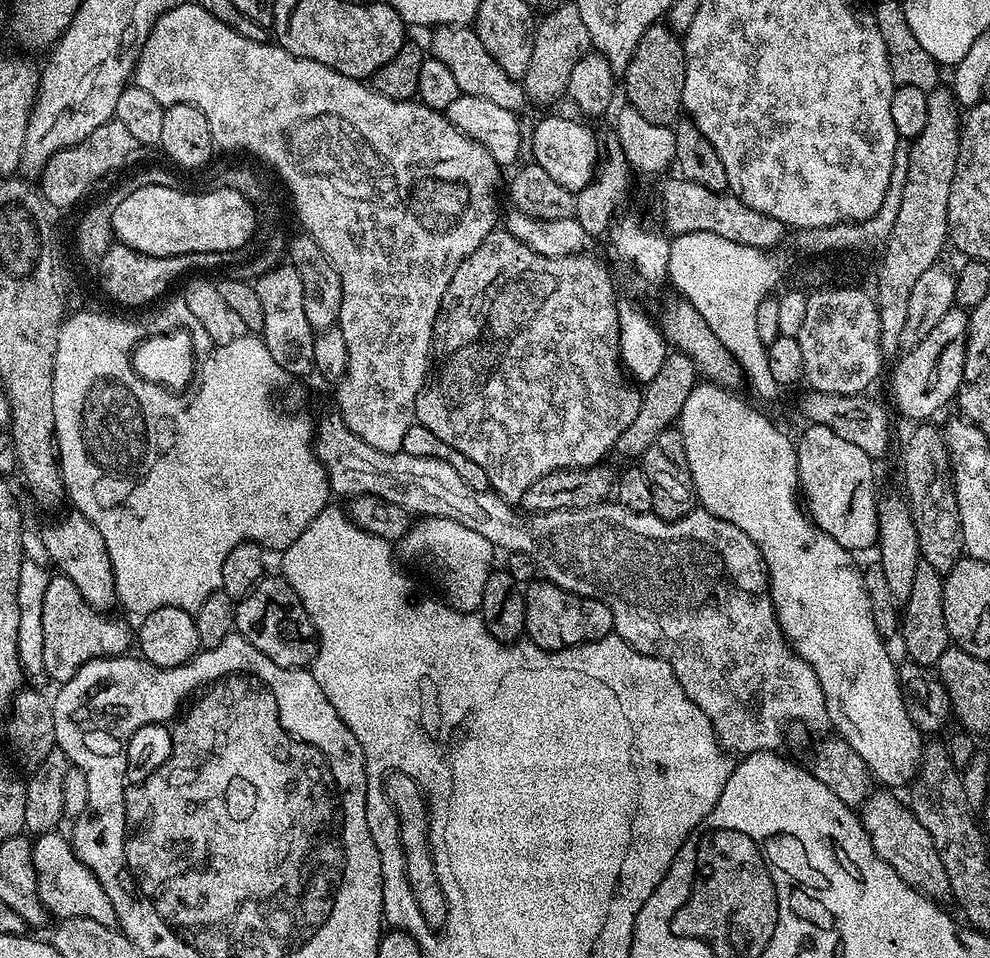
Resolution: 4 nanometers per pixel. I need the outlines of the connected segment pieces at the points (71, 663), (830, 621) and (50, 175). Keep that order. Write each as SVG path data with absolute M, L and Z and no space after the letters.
M56 574L49 579L46 594L42 598L42 672L57 685L65 684L82 666L92 660L106 660L110 656L123 656L129 651L128 643L133 643L134 632L128 629L128 624L108 612L99 612L82 594L78 594L78 586L70 582L70 578Z
M698 382L694 386L694 390L690 390L690 398L686 398L686 406L682 406L678 427L682 434L682 442L686 442L686 462L690 466L690 474L694 482L699 507L734 526L738 526L738 530L742 530L742 534L746 534L750 538L750 542L754 542L754 546L758 546L758 550L764 559L764 569L768 572L768 592L772 595L772 605L776 611L780 629L782 629L784 637L788 639L788 643L792 645L796 653L810 665L814 674L818 674L818 682L822 686L822 694L826 698L828 724L831 727L836 727L835 735L844 739L853 748L859 758L862 758L871 775L877 781L880 779L884 783L881 785L892 790L900 790L903 784L908 786L915 780L926 740L922 735L922 730L917 727L906 710L904 695L900 689L897 661L892 661L892 656L888 653L887 646L884 645L887 644L885 637L880 636L878 626L874 626L874 614L870 614L870 598L866 594L861 569L859 567L856 569L856 564L852 561L855 560L853 553L847 552L842 546L838 546L838 542L834 542L834 538L830 538L830 534L826 534L821 528L817 528L806 515L805 509L802 507L801 497L798 495L800 479L798 478L796 445L793 437L791 435L788 437L770 417L763 416L754 405L747 404L742 397L736 395L740 394L727 388L721 388L719 384Z
M115 118L107 120L94 130L94 134L82 138L82 142L73 148L58 150L52 155L38 177L38 191L53 209L68 208L78 203L103 176L110 175L115 168L134 163L139 152L142 152L142 145L136 141L134 134L130 134L130 130L126 130L126 126Z

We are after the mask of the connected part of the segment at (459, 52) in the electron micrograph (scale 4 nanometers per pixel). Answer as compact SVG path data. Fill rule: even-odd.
M442 24L431 33L431 36L431 59L443 62L449 67L458 82L458 90L461 94L486 98L486 102L495 102L504 110L523 113L524 104L529 103L523 83L510 78L510 74L506 74L506 70L502 70L502 66L498 66L498 62L490 58L490 53L486 51L486 46L482 46L482 38L478 38L475 27L466 24Z

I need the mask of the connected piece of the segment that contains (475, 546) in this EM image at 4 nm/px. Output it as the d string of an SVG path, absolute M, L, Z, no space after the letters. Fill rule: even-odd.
M426 516L417 519L409 528L399 541L398 552L410 563L425 568L440 583L443 599L451 607L460 612L479 613L482 594L486 594L486 578L490 578L494 570L492 559L498 552L490 541L478 534L478 530L470 530L470 526L462 526L462 522L454 522L451 518Z

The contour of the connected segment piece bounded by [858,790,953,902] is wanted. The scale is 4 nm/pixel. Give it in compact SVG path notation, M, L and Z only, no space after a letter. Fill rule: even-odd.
M892 790L873 791L859 809L861 824L868 831L870 842L874 850L887 864L916 892L930 900L937 902L951 901L953 899L950 888L950 879L946 876L946 867L934 848L934 841L926 832L922 823L912 812L907 803L899 800L897 793Z

